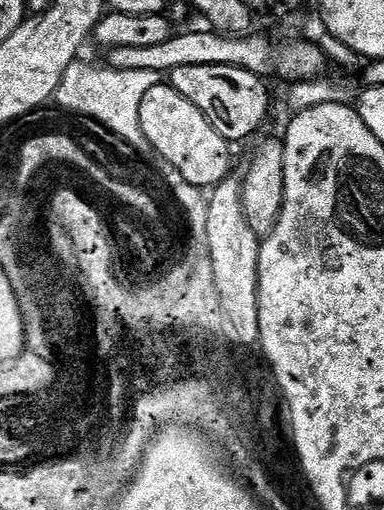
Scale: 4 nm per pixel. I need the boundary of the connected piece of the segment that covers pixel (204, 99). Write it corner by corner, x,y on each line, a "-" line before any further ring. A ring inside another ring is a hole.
190,66
170,71
169,84
185,100
197,104
201,112
221,132
228,143
243,142
250,134
255,134
267,118
271,98
267,95
268,83
260,75
245,72
241,68
228,66

